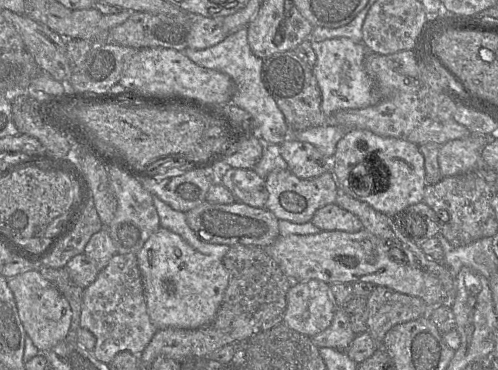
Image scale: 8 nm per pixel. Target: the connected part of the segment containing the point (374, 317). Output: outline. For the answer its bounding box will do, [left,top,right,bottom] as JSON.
[367,286,431,347]

